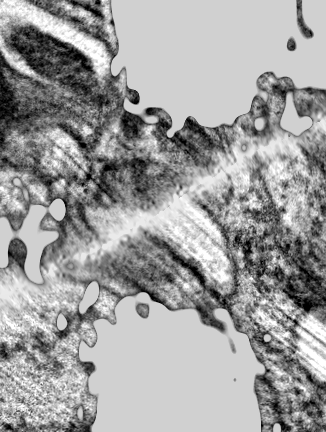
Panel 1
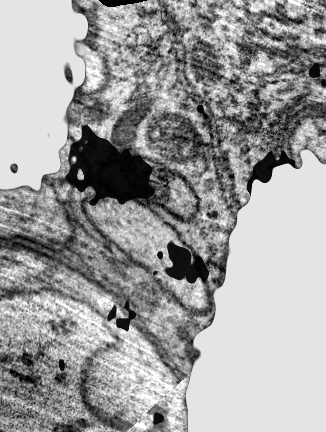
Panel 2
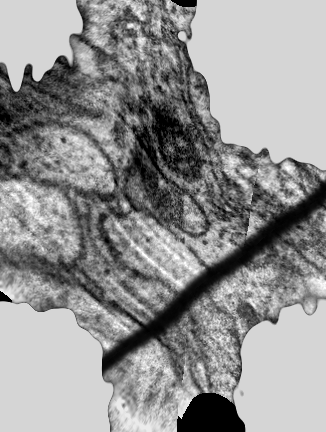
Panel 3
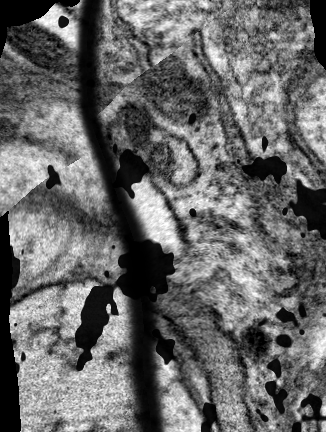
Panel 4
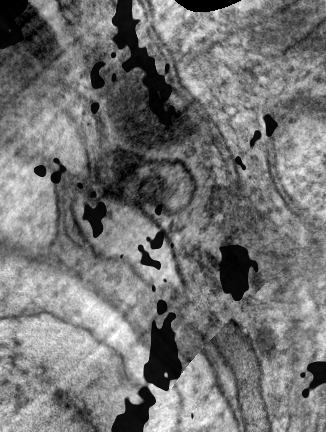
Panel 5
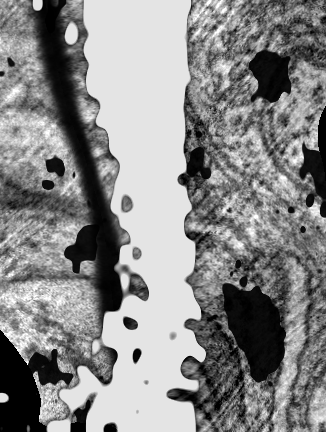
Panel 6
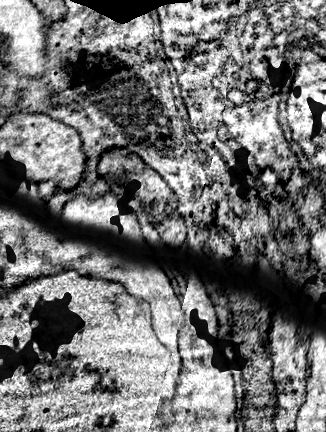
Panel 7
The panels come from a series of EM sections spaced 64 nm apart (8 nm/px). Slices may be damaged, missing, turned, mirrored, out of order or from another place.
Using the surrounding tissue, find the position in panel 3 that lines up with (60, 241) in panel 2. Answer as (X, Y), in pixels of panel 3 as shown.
(70, 268)

